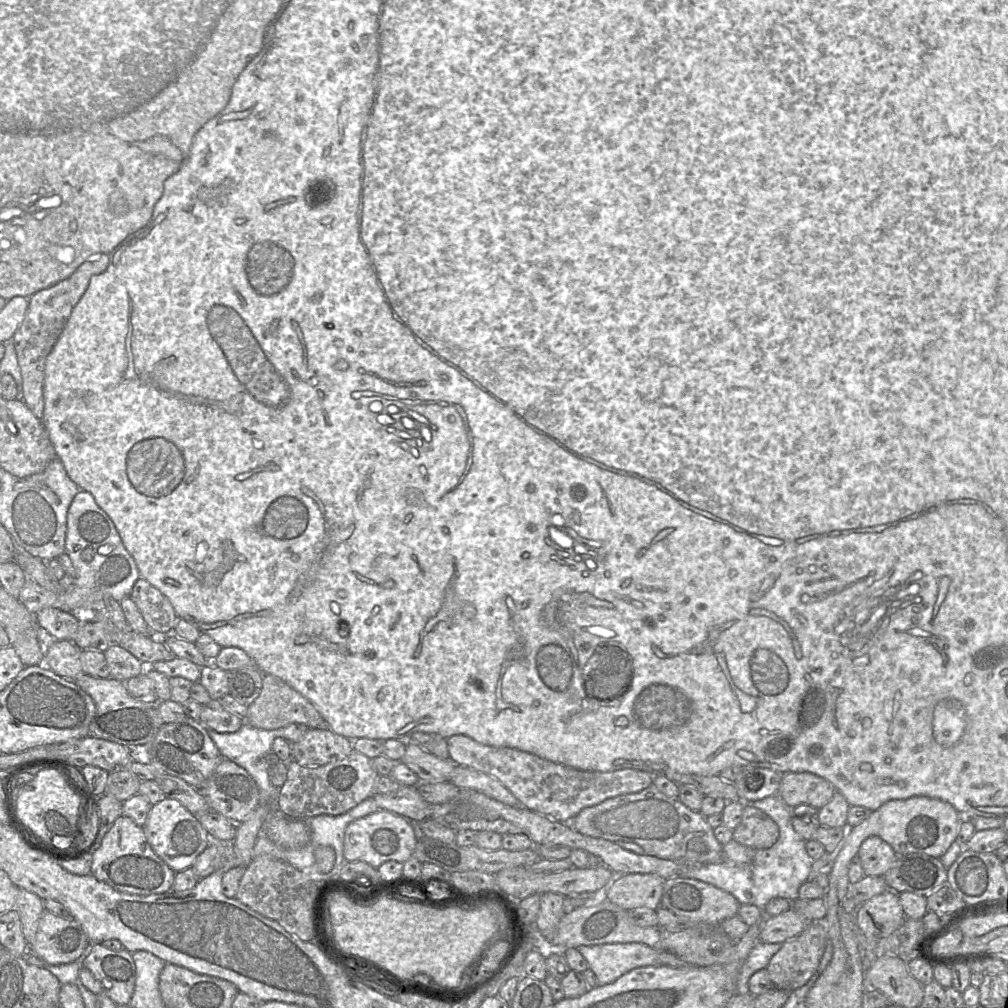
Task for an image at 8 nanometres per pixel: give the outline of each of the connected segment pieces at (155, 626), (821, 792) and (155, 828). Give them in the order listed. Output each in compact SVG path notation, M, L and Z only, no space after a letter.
M139 578L129 597L141 612L144 621L157 637L174 635L173 630L178 621L173 606L166 596L147 580Z
M787 772L782 775L776 795L790 808L807 804L820 809L835 794L834 786L826 779L809 772Z
M164 798L152 805L143 829L153 851L175 873L190 868L211 841L210 835L201 825L196 815L191 813L179 801L171 798Z

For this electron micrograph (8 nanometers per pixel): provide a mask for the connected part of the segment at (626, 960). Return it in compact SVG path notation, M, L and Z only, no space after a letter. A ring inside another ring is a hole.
M610 943L592 946L579 946L577 950L587 961L589 969L596 975L598 986L613 983L622 975L639 967L663 966L659 964L659 950L643 943Z

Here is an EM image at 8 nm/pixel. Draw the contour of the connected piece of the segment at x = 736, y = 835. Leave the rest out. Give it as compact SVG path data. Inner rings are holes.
M745 804L742 818L733 830L732 839L753 850L773 846L779 837L777 824L763 811Z

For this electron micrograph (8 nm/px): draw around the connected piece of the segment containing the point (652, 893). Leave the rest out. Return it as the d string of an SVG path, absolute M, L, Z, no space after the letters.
M657 874L615 875L606 888L606 899L626 911L639 908L656 910L661 906L665 880Z

